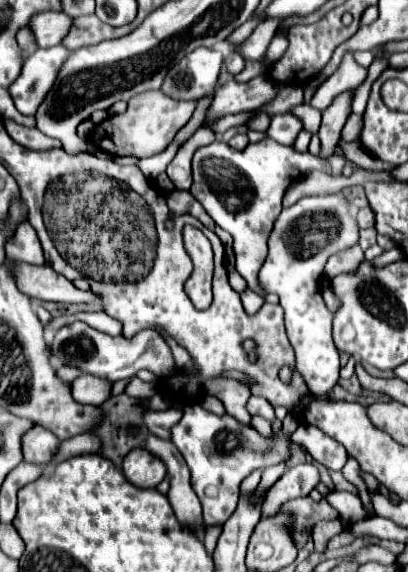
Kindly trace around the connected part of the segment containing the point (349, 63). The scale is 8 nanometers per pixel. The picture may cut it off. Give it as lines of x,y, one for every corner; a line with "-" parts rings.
345,53
337,71
319,85
315,97
311,99
311,107
319,109
319,111
329,107
329,103
333,101
335,95
339,95
341,91
359,87
365,81
365,77
367,77
367,69
357,65
353,53

